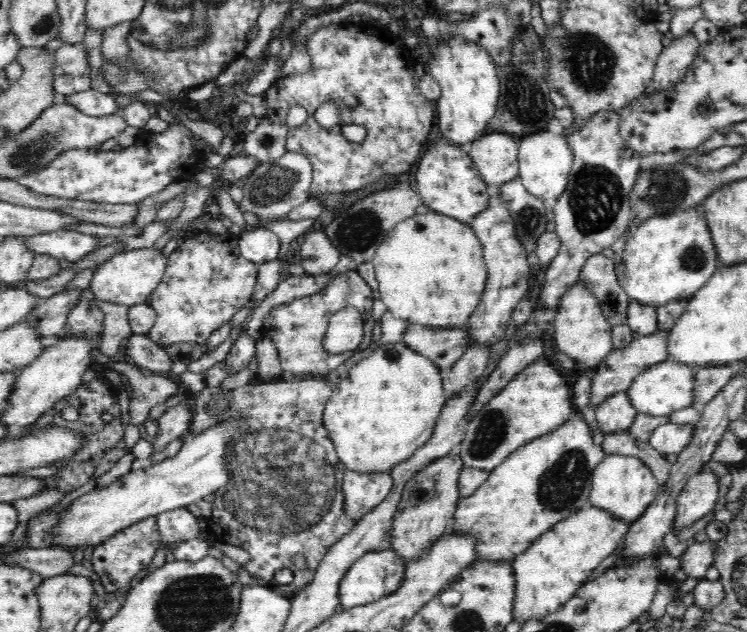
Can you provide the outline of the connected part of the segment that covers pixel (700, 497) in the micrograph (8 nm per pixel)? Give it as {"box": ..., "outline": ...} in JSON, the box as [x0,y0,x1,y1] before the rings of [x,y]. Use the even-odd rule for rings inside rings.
{"box":[674,468,720,530],"outline":[[[700,468],[696,474],[692,474],[692,478],[688,478],[678,496],[674,530],[692,526],[713,510],[717,504],[720,482],[720,477],[716,477],[708,468]]]}

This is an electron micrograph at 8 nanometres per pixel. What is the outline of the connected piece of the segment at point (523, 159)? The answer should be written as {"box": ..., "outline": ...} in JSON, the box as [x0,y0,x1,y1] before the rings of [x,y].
{"box":[518,129,573,200],"outline":[[[545,129],[543,132],[527,135],[518,141],[519,144],[519,178],[528,192],[540,200],[556,200],[566,190],[572,172],[573,154],[568,147],[568,136],[553,134]]]}

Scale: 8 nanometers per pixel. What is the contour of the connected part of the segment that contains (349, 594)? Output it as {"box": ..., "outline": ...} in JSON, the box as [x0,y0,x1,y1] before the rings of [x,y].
{"box":[339,549,406,610],"outline":[[[394,549],[380,550],[365,554],[348,569],[348,572],[341,578],[339,588],[339,603],[344,610],[352,610],[356,606],[372,604],[396,593],[404,582],[406,562],[398,556]]]}

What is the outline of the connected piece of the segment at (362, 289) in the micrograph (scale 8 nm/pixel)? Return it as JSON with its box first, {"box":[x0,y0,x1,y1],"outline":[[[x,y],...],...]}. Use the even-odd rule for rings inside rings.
{"box":[263,270,375,375],"outline":[[[357,270],[336,274],[332,278],[332,282],[326,284],[316,294],[296,298],[296,300],[288,302],[288,304],[282,304],[282,306],[274,308],[268,314],[268,318],[264,320],[263,335],[274,341],[283,372],[295,375],[333,375],[334,370],[353,355],[353,352],[331,355],[324,350],[323,345],[329,320],[335,315],[335,312],[342,310],[344,307],[356,307],[360,311],[364,325],[364,336],[359,347],[354,352],[366,350],[373,341],[372,329],[375,324],[374,317],[372,317],[373,290]]]}

